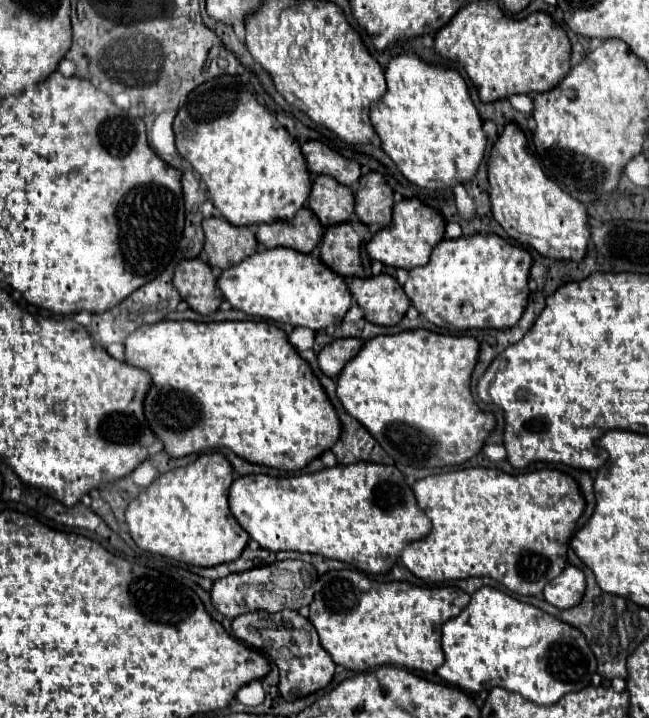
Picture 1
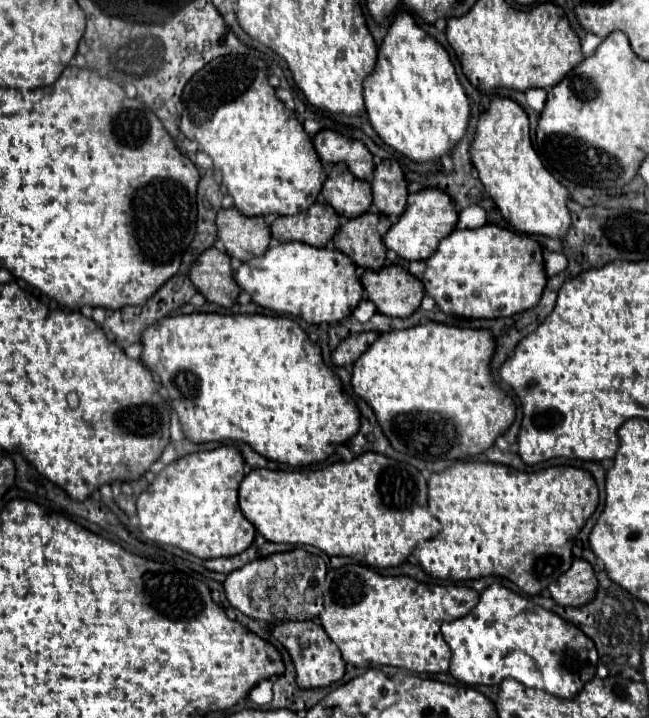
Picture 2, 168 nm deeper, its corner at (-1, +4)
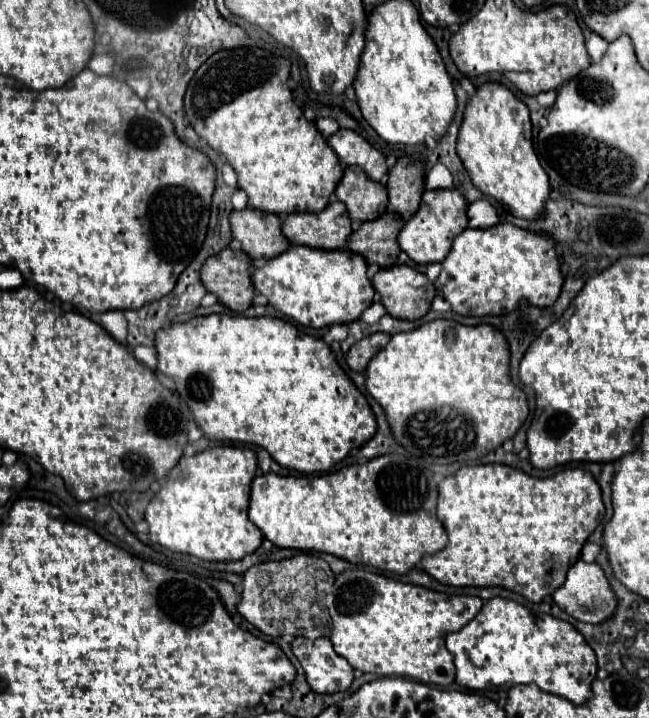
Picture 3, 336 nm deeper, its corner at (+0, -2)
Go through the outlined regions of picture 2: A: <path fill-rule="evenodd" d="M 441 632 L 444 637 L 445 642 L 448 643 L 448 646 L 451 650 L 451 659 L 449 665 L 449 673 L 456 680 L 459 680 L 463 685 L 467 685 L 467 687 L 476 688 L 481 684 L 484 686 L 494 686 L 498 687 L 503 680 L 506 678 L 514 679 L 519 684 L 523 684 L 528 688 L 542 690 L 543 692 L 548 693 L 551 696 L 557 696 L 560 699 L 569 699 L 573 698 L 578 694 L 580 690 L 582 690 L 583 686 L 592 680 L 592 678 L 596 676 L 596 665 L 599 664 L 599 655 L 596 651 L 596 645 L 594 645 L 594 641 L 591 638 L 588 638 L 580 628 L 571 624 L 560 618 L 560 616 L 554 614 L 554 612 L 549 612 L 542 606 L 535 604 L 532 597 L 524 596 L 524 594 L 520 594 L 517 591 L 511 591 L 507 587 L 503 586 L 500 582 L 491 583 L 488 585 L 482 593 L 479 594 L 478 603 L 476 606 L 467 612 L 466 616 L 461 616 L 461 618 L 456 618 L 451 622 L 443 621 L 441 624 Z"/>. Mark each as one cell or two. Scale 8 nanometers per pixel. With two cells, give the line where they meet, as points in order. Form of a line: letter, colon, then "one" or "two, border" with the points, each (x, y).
A: one

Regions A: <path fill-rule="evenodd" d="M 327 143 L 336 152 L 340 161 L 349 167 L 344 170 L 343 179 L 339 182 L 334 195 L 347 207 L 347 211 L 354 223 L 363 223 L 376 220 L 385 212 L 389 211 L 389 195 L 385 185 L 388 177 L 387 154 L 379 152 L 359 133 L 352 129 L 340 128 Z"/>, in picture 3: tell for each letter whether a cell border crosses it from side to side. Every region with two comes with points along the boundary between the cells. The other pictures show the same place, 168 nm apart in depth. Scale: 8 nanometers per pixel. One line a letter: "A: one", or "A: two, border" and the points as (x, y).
A: two, border (349, 166), (352, 164), (359, 165), (372, 179), (384, 182)

